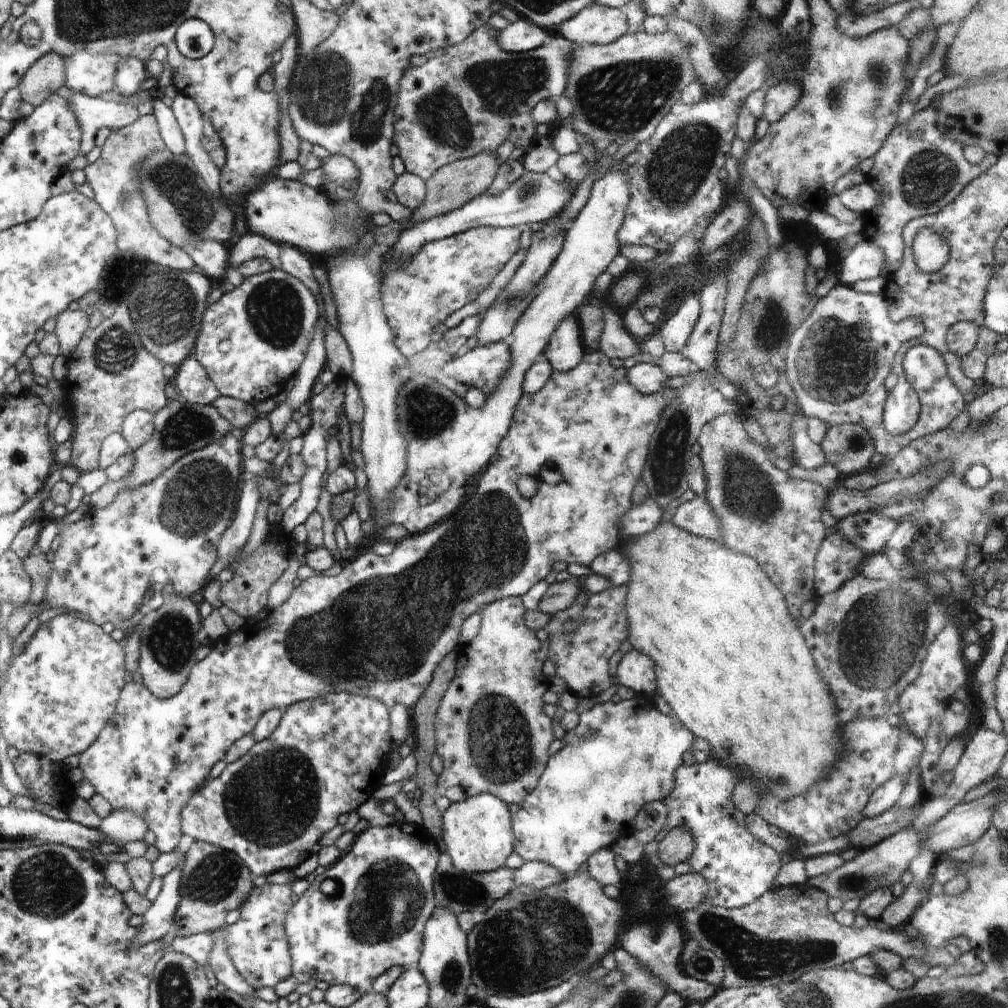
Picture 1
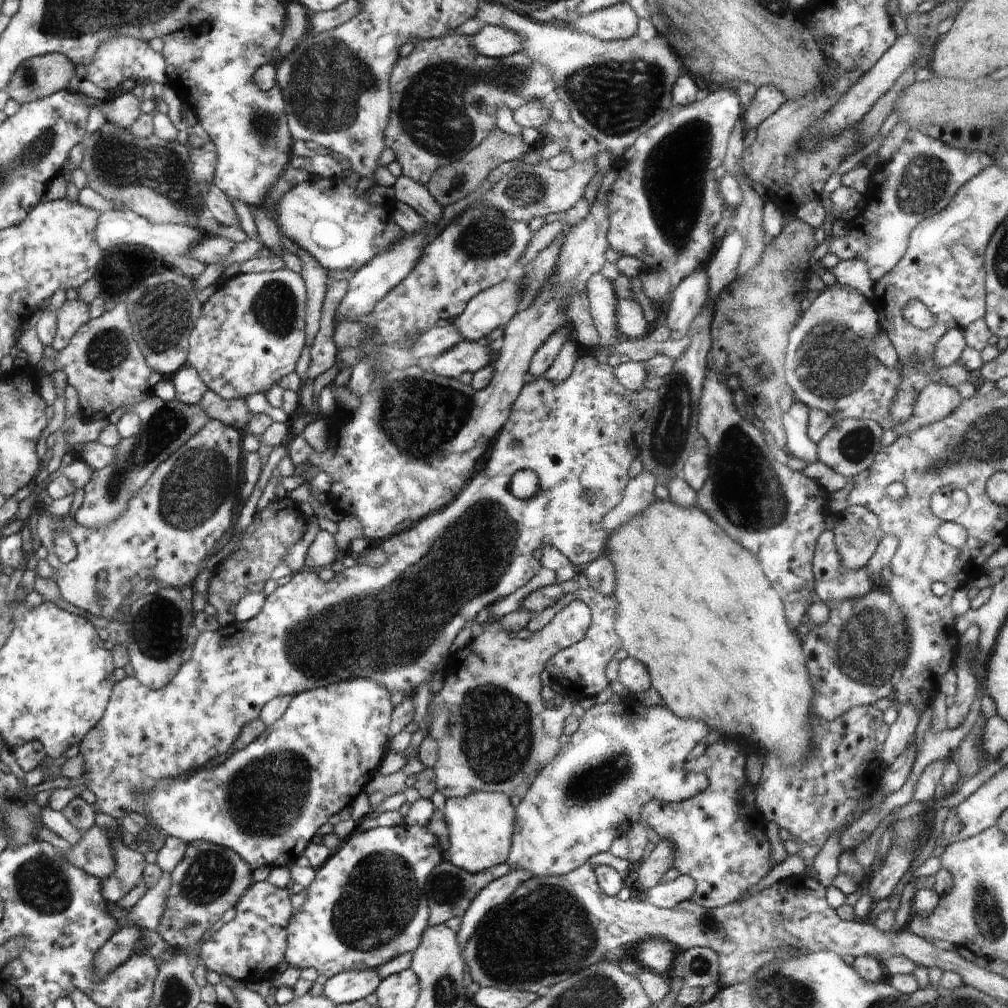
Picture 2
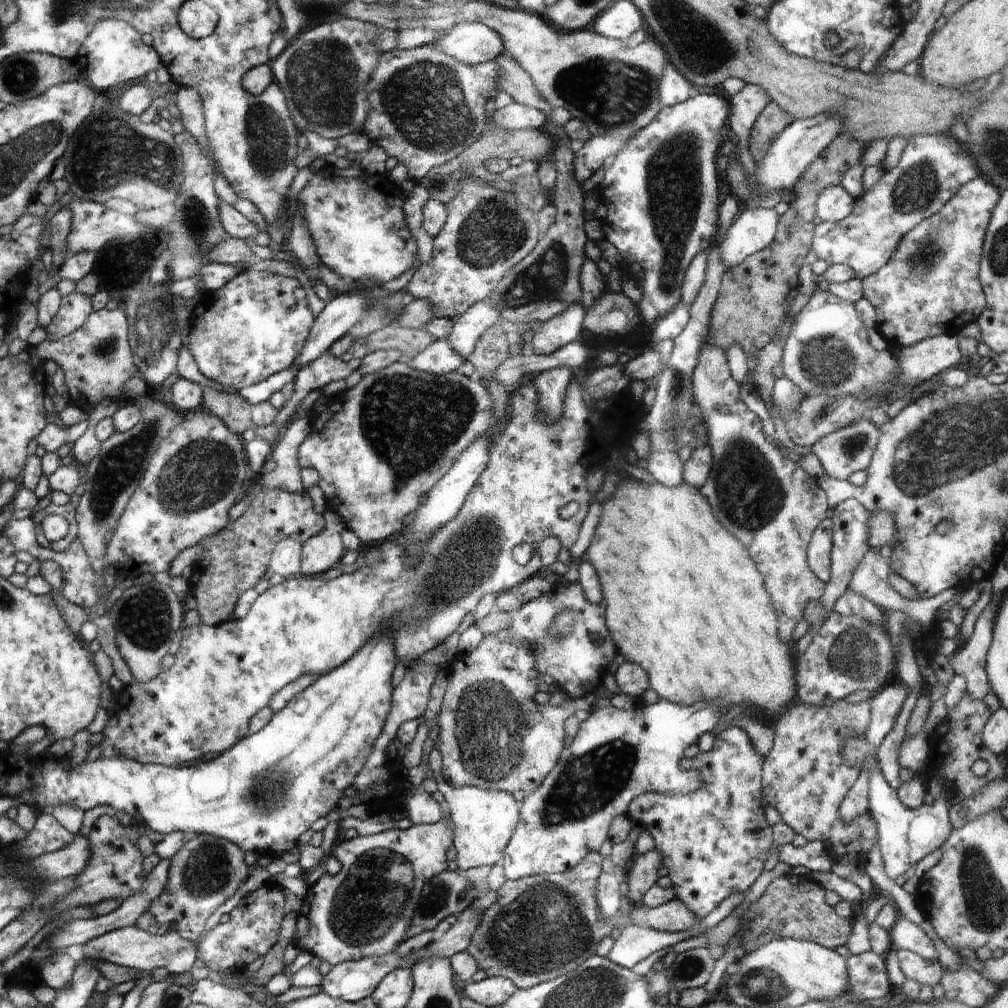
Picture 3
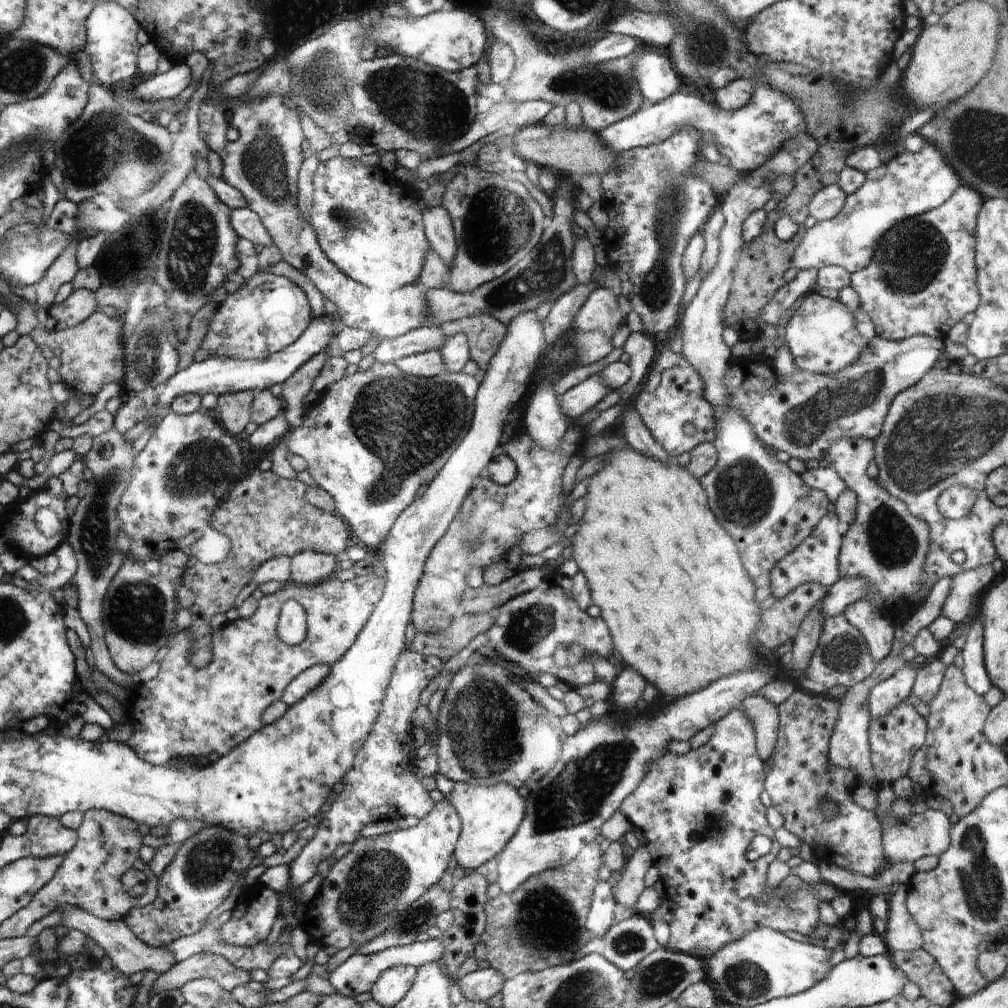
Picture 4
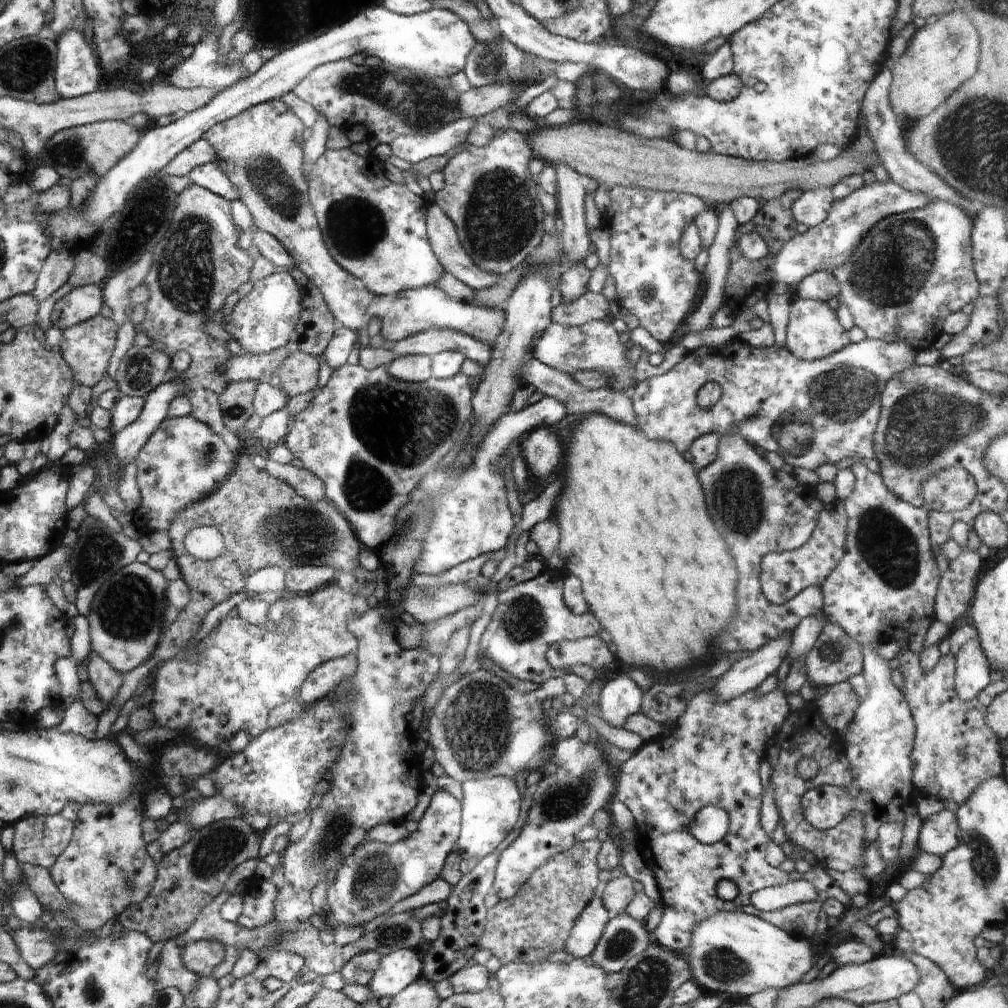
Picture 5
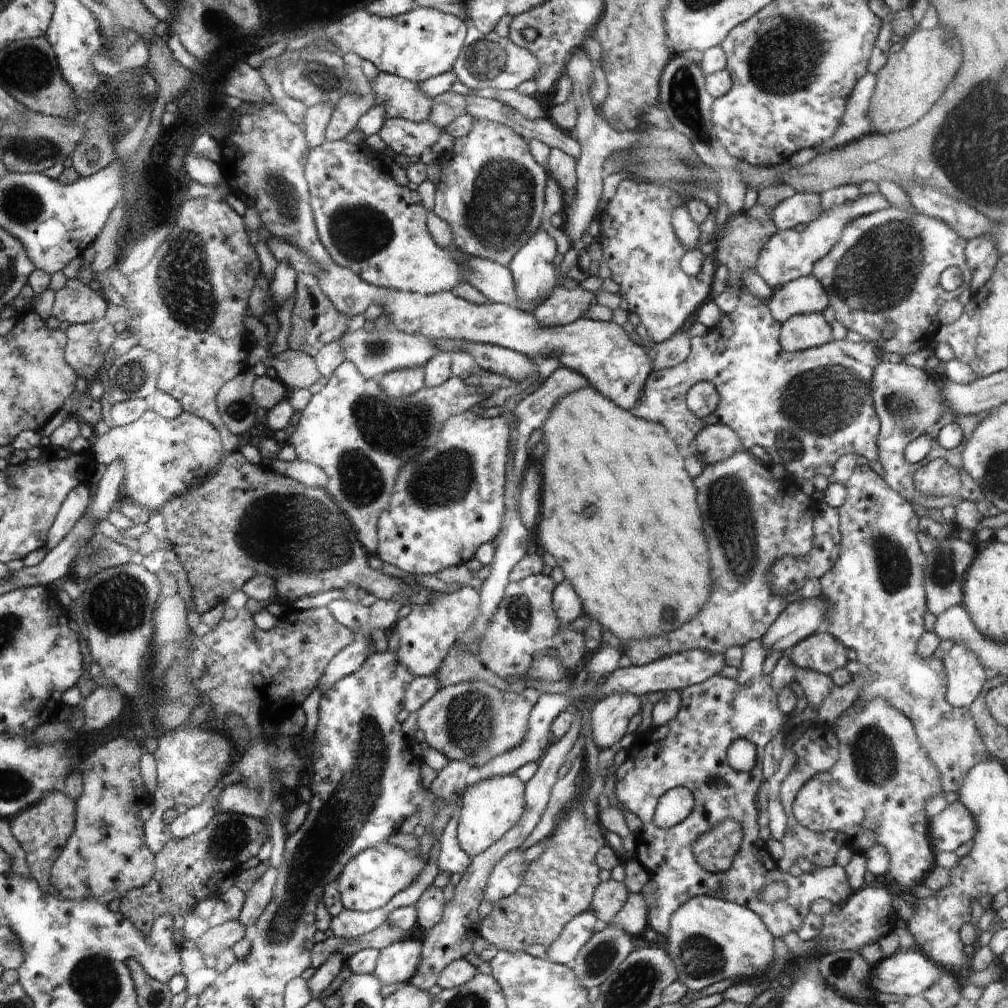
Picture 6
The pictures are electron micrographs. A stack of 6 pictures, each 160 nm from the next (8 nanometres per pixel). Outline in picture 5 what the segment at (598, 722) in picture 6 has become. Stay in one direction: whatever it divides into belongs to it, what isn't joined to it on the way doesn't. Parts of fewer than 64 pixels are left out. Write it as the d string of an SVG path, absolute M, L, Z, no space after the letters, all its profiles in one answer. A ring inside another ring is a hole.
M619 671L604 682L598 702L598 715L612 726L622 727L626 718L638 713L643 690L630 679L626 672Z

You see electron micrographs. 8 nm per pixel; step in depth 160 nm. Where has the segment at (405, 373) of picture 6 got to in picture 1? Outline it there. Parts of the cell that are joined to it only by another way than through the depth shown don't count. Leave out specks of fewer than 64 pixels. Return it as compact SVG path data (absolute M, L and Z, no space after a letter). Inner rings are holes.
M498 341L486 346L478 345L463 356L445 364L445 374L466 386L479 388L491 395L501 383L511 366L508 341Z

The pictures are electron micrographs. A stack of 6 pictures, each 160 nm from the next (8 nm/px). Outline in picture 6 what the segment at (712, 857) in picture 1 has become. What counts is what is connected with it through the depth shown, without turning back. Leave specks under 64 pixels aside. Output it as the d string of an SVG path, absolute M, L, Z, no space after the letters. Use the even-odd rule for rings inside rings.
M714 675L704 682L687 686L683 688L683 691L682 704L680 704L678 714L664 726L653 726L653 729L647 734L636 734L634 745L628 748L627 759L617 767L615 772L617 801L625 810L636 814L643 822L643 829L635 837L634 858L646 869L649 874L649 882L653 887L652 890L655 891L654 901L647 910L649 927L656 930L658 934L667 935L673 913L684 903L696 897L714 897L754 911L776 938L784 936L786 932L798 932L804 918L811 911L814 900L828 899L841 906L849 899L854 890L848 883L844 868L837 864L831 867L812 866L812 870L803 872L800 876L793 876L789 872L783 876L778 870L777 861L769 855L765 844L760 842L758 820L761 816L758 814L756 801L758 792L765 781L761 771L764 765L763 760L768 754L770 740L778 732L784 731L784 726L788 722L788 717L779 709L777 692L770 683L762 678L743 685L737 679L727 679L719 675ZM738 739L749 740L754 743L757 750L756 764L748 772L734 770L727 759L728 747ZM676 787L686 787L692 793L695 800L694 806L691 813L682 822L670 829L661 829L653 823L658 800L665 792ZM728 819L734 819L741 826L740 848L728 870L717 873L708 872L704 870L699 860L696 860L693 849L702 835L705 835L718 823ZM779 879L783 879L787 884L788 896L771 905L763 903L758 898L761 888Z

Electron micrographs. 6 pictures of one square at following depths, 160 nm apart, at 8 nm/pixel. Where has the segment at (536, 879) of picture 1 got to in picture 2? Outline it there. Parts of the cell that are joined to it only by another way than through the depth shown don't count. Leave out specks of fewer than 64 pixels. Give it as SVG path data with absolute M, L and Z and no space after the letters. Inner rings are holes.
M512 869L506 875L494 879L476 895L466 912L461 916L461 925L456 934L461 949L476 930L477 924L494 906L503 904L523 882L534 875L524 869Z

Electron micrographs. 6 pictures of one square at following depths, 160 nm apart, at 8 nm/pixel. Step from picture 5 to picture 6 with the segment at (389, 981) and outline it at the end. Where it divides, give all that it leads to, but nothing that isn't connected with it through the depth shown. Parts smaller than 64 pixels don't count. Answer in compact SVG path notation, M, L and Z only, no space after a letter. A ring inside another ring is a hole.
M410 938L379 950L373 975L381 986L410 982L420 962L421 944L422 940Z

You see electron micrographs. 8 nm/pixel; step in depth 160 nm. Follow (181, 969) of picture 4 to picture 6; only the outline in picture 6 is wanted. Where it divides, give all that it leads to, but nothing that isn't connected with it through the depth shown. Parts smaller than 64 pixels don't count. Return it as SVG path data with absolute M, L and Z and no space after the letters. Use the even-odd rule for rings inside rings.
M230 921L217 927L210 927L196 941L202 955L221 955L225 950L232 947L244 936L249 936L249 930L239 921Z

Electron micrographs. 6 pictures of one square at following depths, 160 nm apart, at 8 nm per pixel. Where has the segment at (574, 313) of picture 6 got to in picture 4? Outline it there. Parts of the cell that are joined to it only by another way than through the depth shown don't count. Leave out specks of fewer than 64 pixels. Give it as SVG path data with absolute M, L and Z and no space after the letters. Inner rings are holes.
M597 286L574 316L574 329L588 332L600 330L612 339L618 327L626 323L626 315L620 309L618 297L612 290Z

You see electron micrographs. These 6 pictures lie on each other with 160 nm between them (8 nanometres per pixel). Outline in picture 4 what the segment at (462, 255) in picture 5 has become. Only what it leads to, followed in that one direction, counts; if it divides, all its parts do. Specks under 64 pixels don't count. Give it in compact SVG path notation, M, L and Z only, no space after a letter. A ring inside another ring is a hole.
M431 204L424 211L423 224L431 250L436 252L436 256L446 267L449 267L457 250L450 214L441 205Z

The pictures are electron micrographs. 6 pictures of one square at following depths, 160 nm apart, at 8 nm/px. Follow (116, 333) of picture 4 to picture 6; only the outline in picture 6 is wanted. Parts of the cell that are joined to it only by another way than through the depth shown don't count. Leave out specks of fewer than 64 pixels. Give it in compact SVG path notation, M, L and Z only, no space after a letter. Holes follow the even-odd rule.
M106 319L91 323L73 324L66 330L66 359L76 374L82 378L92 378L98 374L104 354L112 346L116 331Z

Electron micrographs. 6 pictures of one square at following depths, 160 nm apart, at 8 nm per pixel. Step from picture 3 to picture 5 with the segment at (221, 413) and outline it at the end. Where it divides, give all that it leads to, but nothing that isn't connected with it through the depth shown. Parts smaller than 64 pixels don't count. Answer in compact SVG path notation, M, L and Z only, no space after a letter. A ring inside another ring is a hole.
M253 380L232 381L219 396L223 423L235 434L244 432L244 424L254 413L253 398L257 384Z

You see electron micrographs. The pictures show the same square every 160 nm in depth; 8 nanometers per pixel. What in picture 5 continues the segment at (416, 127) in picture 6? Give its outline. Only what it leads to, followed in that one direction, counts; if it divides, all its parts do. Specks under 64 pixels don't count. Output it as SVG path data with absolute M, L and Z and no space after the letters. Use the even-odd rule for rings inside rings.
M462 117L446 126L440 127L429 135L398 135L389 144L393 156L411 165L440 154L451 155L467 144L469 132L482 120L478 117Z

